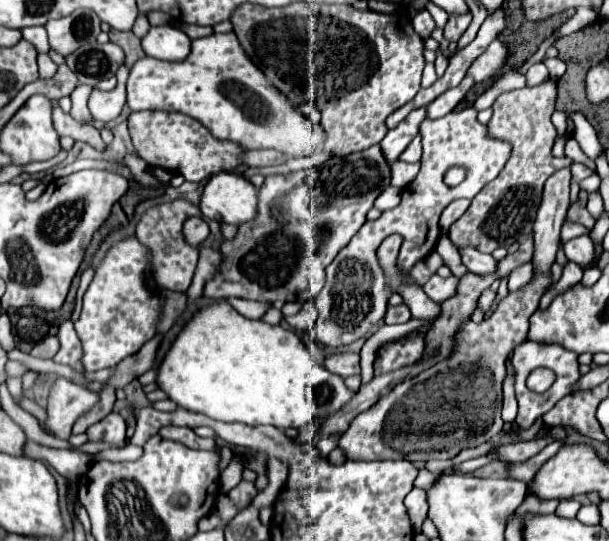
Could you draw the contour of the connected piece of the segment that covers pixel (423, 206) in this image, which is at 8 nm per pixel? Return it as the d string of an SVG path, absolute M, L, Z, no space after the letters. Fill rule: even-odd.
M465 108L461 112L449 112L437 120L423 120L421 124L421 142L423 142L423 158L421 170L409 188L401 194L401 204L393 210L383 212L377 220L367 220L361 230L351 238L351 242L335 256L335 260L325 268L325 286L315 296L315 304L319 310L319 318L315 322L313 334L319 342L329 346L345 346L365 336L371 326L375 326L387 310L387 302L391 290L387 286L385 272L377 260L377 248L381 240L391 234L403 236L403 246L399 252L399 268L403 284L417 284L411 278L411 268L423 260L437 244L441 234L439 216L441 212L457 198L471 200L487 182L491 182L501 168L505 166L511 146L501 140L487 138L487 126L477 122L477 110ZM463 166L467 176L465 180L451 188L443 182L443 176L449 168ZM433 224L433 242L429 242L429 230Z

